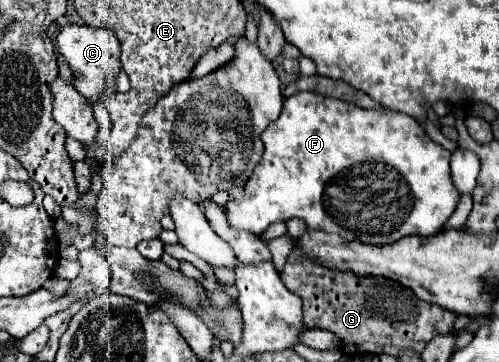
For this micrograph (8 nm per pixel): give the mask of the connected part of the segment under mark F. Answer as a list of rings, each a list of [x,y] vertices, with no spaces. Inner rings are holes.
[[[298,92],[298,94],[284,100],[284,108],[282,108],[280,118],[274,124],[270,124],[262,132],[260,138],[264,142],[264,156],[262,156],[260,164],[254,168],[254,172],[252,172],[252,176],[246,184],[244,198],[242,200],[228,200],[224,204],[226,210],[228,210],[230,226],[238,228],[238,230],[248,230],[256,236],[262,236],[268,230],[270,224],[288,222],[290,218],[302,218],[306,222],[308,230],[338,234],[348,242],[358,240],[358,242],[366,242],[366,244],[374,244],[374,246],[384,246],[384,244],[392,244],[392,242],[396,242],[404,236],[414,236],[414,234],[416,236],[434,236],[434,234],[438,234],[442,230],[442,226],[446,224],[446,220],[452,216],[452,212],[456,210],[458,200],[460,200],[460,194],[456,192],[456,188],[450,182],[450,152],[444,150],[440,144],[432,142],[426,136],[424,128],[414,118],[410,118],[406,114],[400,114],[400,112],[364,110],[364,108],[358,108],[354,104],[330,98],[330,96],[320,96],[320,94],[314,94],[314,92]]]

